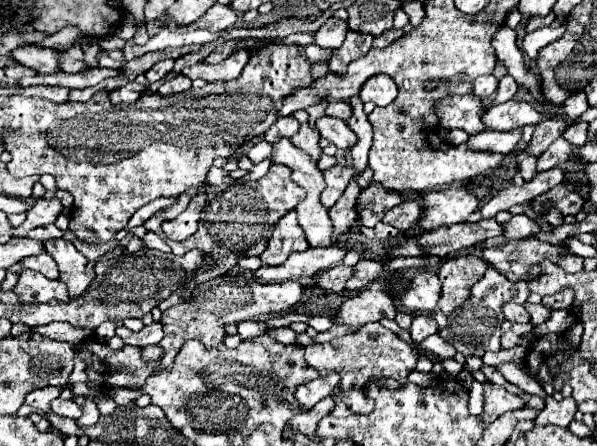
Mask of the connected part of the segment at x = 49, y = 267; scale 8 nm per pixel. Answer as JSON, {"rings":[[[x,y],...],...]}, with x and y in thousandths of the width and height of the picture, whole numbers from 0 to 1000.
{"rings":[[[72,565],[72,570],[65,570],[65,574],[49,574],[45,583],[39,583],[39,587],[32,587],[39,601],[49,601],[49,605],[65,605],[69,614],[75,614],[79,623],[85,623],[85,628],[95,628],[99,623],[99,605],[95,605],[95,596],[92,596],[92,583],[85,583],[85,574],[79,570],[79,565]]]}

